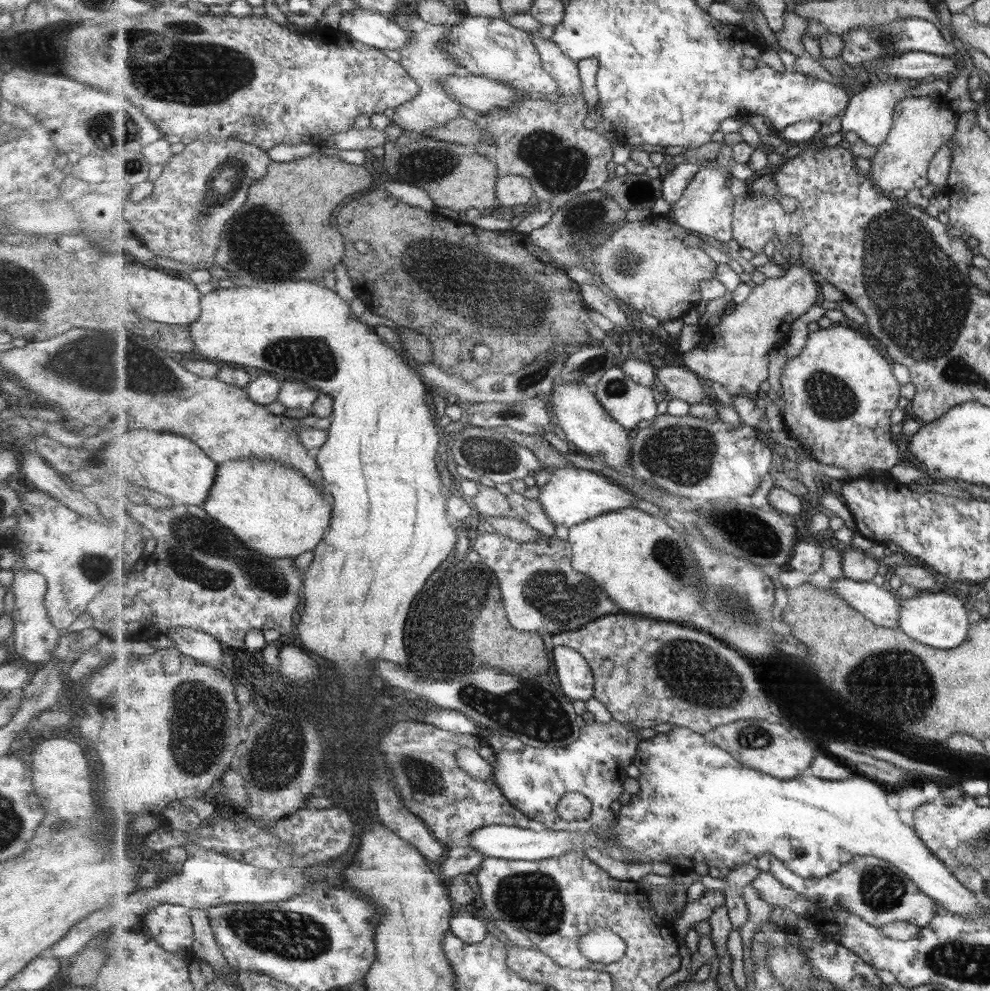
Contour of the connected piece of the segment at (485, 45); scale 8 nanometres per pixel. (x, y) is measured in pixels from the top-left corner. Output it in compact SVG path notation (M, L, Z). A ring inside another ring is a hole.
M466 16L457 23L450 32L450 37L441 41L442 47L450 54L463 68L463 72L473 76L486 76L501 84L508 84L521 92L525 97L529 92L540 92L547 94L558 94L560 82L544 67L540 52L537 50L534 38L530 31L521 30L509 24L502 18L489 18L488 16Z

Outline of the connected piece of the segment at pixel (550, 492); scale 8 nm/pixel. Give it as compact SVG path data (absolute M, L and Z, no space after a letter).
M561 467L551 469L551 478L539 488L538 499L557 526L562 525L570 529L596 516L633 508L641 498L603 473L579 467Z

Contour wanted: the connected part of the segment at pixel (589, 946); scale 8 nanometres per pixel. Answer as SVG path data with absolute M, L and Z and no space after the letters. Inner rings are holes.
M599 928L579 941L579 947L593 962L611 964L621 960L626 953L627 944L611 928Z

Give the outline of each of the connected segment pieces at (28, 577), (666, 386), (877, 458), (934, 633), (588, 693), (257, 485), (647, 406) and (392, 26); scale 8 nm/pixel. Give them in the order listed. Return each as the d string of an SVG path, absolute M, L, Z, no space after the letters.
M23 566L12 573L12 581L8 589L12 592L14 598L13 610L10 616L13 621L13 636L11 636L11 644L13 644L11 653L13 656L21 656L27 662L49 661L53 649L56 647L57 639L63 633L79 632L92 627L91 617L83 612L67 628L62 630L55 628L49 622L43 604L44 590L46 589L44 578L36 572L23 568Z
M664 366L656 370L658 387L671 399L685 401L687 404L707 403L712 396L707 397L707 392L701 384L701 377L695 372L689 370L686 366Z
M834 325L829 328L819 329L816 332L810 332L808 340L800 354L786 361L785 366L782 368L780 382L782 383L783 400L785 402L784 409L781 412L783 416L783 424L785 430L792 432L796 436L796 440L803 447L806 447L813 458L817 461L845 469L850 476L850 480L867 477L868 473L873 471L889 471L893 466L899 464L899 446L893 443L893 435L889 433L891 430L891 412L897 408L899 400L901 400L901 384L897 382L897 378L893 376L893 368L891 368L892 362L889 358L883 356L883 351L880 348L876 348L861 334L861 330L851 329L848 326Z
M926 591L911 598L899 598L899 628L911 638L933 648L949 650L961 646L968 639L972 626L962 596L951 596L943 591Z
M563 645L554 647L552 653L565 694L572 700L591 700L595 694L595 677L588 660L577 649Z
M256 459L219 465L211 494L202 507L247 548L269 558L287 558L317 548L330 526L332 504L326 490L319 490L291 465Z
M617 364L605 372L593 392L611 416L631 430L642 420L652 421L659 415L653 389L638 384Z
M359 7L344 11L339 29L357 42L398 52L412 41L412 34L400 25L400 21Z

